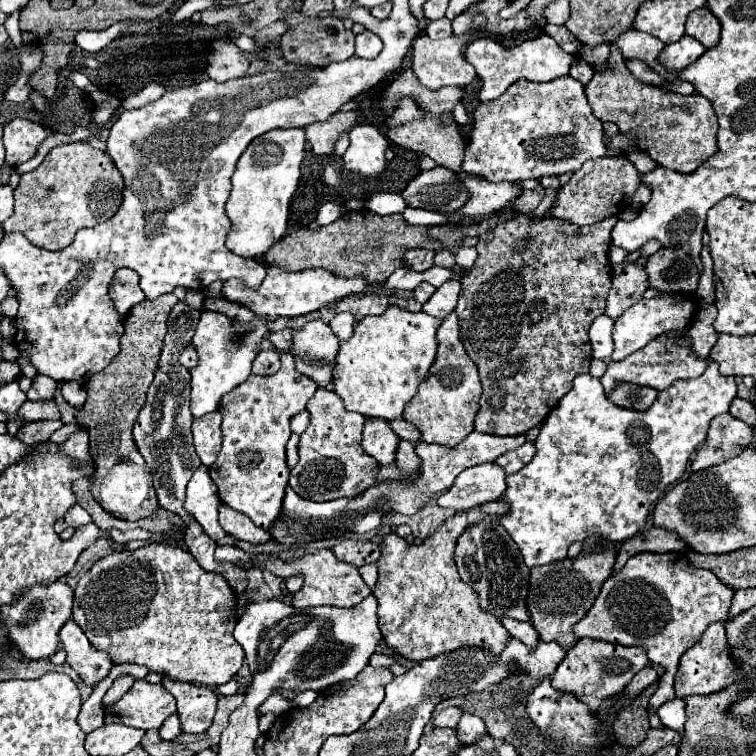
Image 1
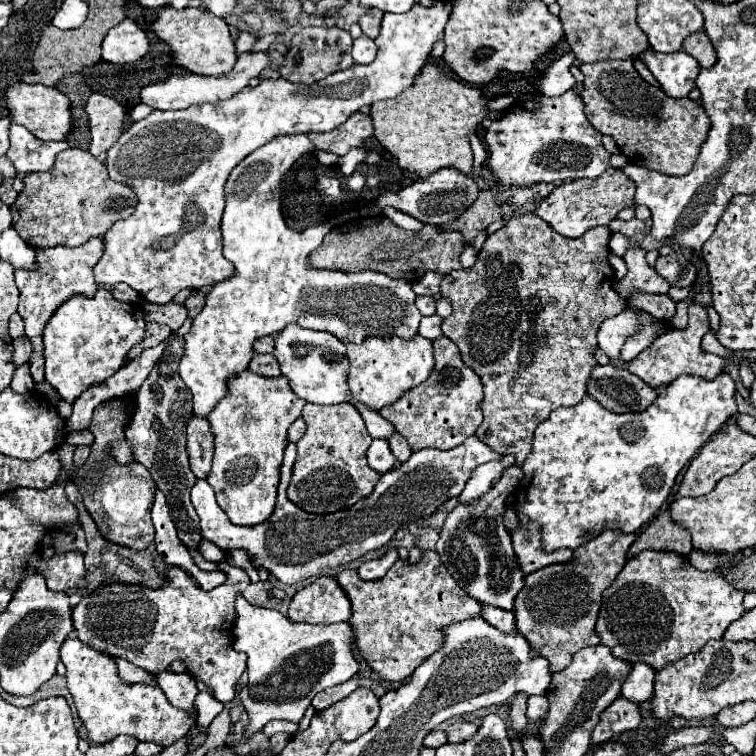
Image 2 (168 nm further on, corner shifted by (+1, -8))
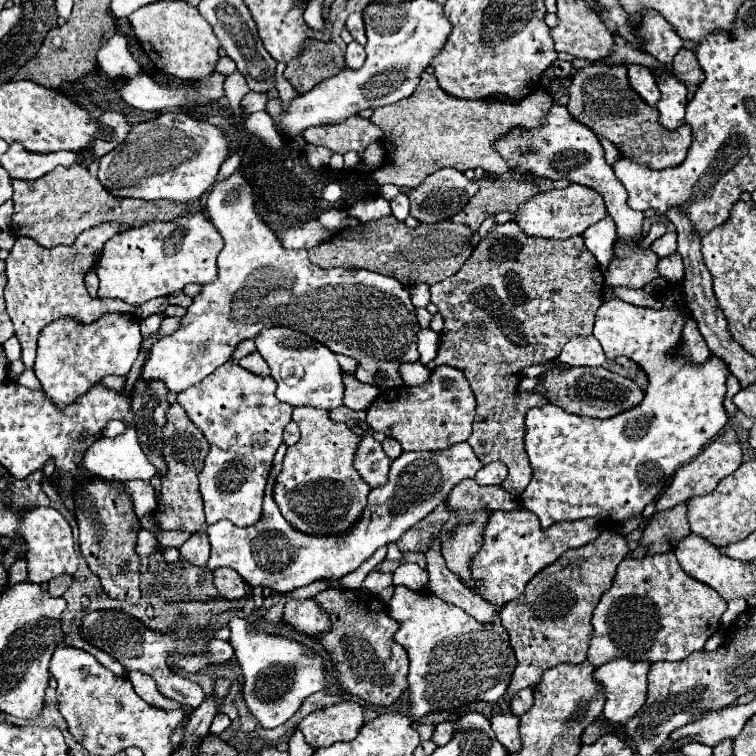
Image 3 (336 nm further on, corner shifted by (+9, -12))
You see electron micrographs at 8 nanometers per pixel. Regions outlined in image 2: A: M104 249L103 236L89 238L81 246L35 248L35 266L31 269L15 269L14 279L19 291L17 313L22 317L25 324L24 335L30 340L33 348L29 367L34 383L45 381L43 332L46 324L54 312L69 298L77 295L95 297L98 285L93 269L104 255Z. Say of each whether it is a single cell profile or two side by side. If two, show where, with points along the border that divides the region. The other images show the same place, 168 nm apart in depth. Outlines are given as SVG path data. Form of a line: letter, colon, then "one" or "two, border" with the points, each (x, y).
A: one

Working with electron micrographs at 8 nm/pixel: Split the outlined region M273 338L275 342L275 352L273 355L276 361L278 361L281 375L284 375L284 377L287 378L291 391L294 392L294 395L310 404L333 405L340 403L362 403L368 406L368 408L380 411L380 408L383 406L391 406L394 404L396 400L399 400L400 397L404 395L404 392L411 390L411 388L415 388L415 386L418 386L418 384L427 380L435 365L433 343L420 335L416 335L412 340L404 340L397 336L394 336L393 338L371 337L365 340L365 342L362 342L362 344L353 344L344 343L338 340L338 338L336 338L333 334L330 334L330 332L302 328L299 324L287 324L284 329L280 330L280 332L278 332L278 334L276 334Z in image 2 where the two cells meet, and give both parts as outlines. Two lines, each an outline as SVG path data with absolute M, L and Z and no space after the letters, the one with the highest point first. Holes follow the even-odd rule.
M287 324L273 338L273 355L278 361L281 375L287 378L295 396L317 405L352 403L346 343L330 332L302 328L299 324Z
M416 335L412 340L371 337L362 344L346 343L347 360L349 360L348 384L352 394L352 403L362 403L368 408L380 411L383 406L391 406L404 395L404 392L415 388L427 380L435 365L433 343Z

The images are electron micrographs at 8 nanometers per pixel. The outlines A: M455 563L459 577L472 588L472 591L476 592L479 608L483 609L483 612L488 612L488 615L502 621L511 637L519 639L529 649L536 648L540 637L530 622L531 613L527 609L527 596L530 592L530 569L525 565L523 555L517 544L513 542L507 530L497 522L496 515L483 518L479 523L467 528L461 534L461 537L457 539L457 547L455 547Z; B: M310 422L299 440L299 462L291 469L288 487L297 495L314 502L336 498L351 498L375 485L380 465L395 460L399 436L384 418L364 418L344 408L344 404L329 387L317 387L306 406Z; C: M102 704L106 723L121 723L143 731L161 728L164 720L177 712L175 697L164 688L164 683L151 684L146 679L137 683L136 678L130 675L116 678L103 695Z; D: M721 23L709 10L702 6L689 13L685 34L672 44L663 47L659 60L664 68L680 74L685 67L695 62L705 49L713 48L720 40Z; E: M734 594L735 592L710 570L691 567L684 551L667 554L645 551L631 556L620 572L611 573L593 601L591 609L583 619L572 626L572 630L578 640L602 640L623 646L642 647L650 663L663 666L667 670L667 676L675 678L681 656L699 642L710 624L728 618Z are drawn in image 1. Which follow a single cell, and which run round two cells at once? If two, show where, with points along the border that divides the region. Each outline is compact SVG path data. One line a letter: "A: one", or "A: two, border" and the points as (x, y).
A: two, border (501, 620), (507, 617), (529, 622)
B: two, border (366, 419), (362, 423), (360, 445), (380, 464)
C: two, border (137, 683), (113, 705), (109, 705), (105, 709)
D: two, border (685, 34), (692, 35), (706, 48)
E: one

